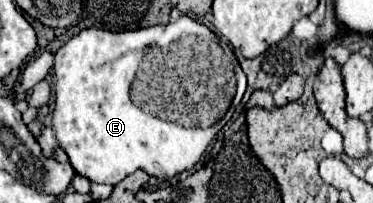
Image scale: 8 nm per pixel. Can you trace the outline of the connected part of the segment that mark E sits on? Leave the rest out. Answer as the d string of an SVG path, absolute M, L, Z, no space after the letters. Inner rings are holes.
M180 16L178 20L174 20L174 22L166 25L155 25L150 26L150 28L140 28L140 30L126 30L126 32L108 32L108 30L102 30L102 28L86 28L80 34L72 36L54 56L56 56L56 62L54 62L52 130L54 130L56 138L58 138L58 142L60 142L60 146L66 150L72 168L80 176L86 176L88 180L114 186L114 184L122 182L126 176L130 176L136 170L144 170L144 172L148 172L154 178L172 178L176 174L184 172L184 170L192 170L196 166L196 162L206 155L214 142L216 134L222 130L222 126L230 118L228 110L230 110L232 100L236 96L236 74L234 74L234 64L230 62L230 58L234 58L234 56L232 56L232 52L228 52L228 50L224 50L220 46L218 36L210 28L206 28L204 24L192 20L190 16ZM74 78L80 78L80 82L84 82L84 86L80 86L80 88L74 86L74 82L76 82Z

